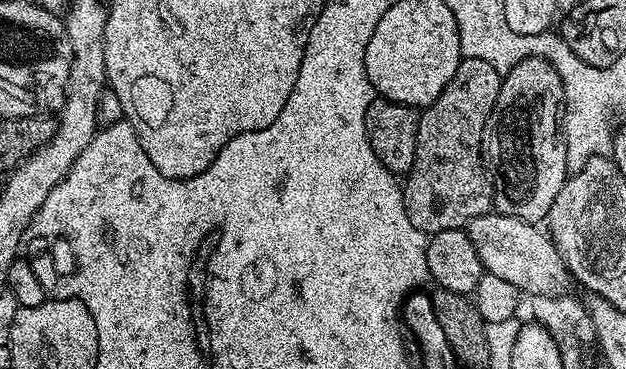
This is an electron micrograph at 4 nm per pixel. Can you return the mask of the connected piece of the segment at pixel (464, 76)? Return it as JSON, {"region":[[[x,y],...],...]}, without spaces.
{"region":[[[464,57],[452,73],[452,81],[444,85],[444,93],[429,103],[418,117],[416,133],[416,157],[401,184],[402,200],[408,213],[408,221],[416,225],[428,237],[447,231],[462,229],[471,219],[491,214],[494,206],[494,187],[484,166],[482,153],[482,130],[496,105],[496,97],[502,88],[503,76],[488,61]]]}

